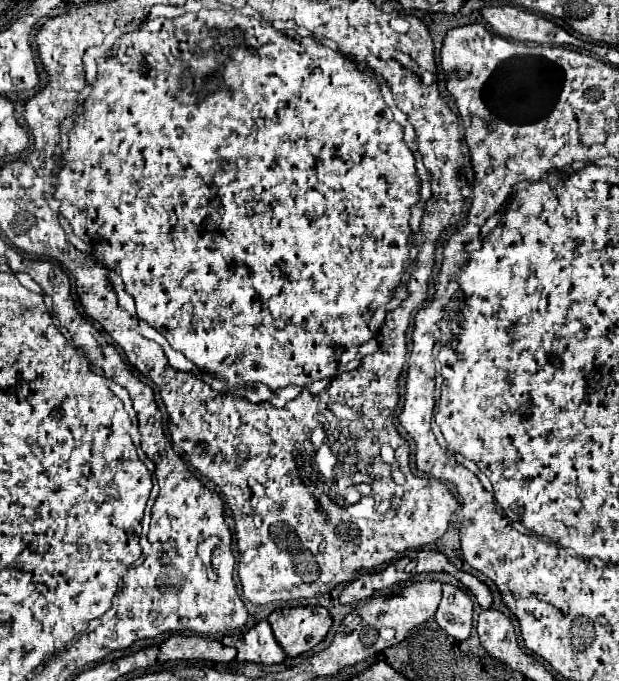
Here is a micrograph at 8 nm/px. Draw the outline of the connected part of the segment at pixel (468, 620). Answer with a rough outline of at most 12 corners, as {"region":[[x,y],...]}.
{"region":[[444,583],[436,621],[454,639],[468,639],[472,599]]}

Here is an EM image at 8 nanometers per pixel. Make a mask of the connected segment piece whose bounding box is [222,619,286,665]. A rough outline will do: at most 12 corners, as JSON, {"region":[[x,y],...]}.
{"region":[[266,619],[222,643],[238,661],[272,665],[286,653]]}

